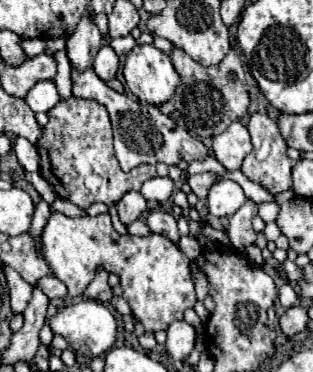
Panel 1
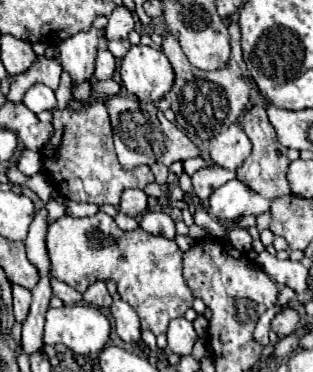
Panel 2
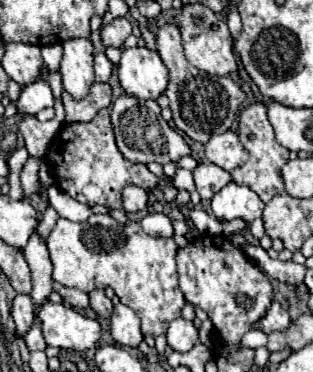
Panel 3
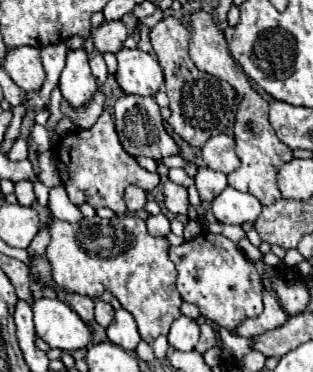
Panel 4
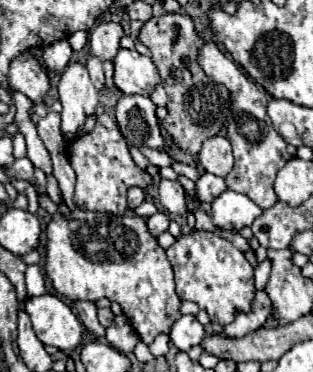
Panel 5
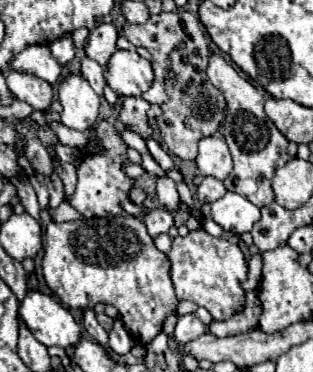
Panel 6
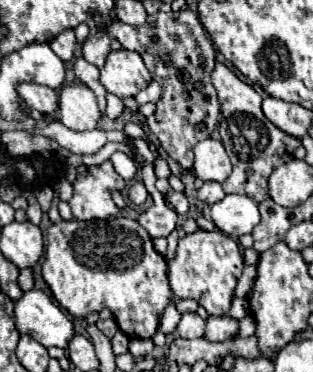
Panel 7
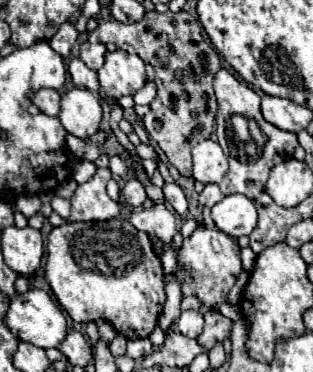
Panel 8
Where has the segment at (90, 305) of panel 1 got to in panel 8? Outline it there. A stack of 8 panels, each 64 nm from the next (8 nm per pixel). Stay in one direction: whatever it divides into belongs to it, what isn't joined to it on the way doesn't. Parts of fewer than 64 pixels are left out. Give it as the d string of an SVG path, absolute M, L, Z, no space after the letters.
M30 290L26 294L16 296L10 302L10 310L6 314L6 326L24 342L36 344L38 348L60 348L62 340L66 338L68 332L68 324L66 324L66 316L62 314L60 306L44 292L44 290Z

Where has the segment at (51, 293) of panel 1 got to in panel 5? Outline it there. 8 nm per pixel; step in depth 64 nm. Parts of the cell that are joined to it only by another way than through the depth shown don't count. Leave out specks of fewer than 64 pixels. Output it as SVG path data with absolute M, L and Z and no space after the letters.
M78 300L78 302L74 302L74 306L76 306L76 312L78 312L82 324L86 328L90 328L96 336L104 336L104 328L100 326L100 322L96 318L96 304L88 302L88 300Z

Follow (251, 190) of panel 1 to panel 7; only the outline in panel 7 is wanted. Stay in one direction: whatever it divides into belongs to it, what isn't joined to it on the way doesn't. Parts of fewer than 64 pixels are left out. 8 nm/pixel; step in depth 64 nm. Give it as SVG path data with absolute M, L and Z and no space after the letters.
M208 180L208 182L204 182L204 186L198 190L198 200L200 202L204 202L204 204L214 204L214 202L218 202L218 200L222 200L226 194L224 194L224 190L222 190L222 186L218 184L218 182L212 182L212 180Z

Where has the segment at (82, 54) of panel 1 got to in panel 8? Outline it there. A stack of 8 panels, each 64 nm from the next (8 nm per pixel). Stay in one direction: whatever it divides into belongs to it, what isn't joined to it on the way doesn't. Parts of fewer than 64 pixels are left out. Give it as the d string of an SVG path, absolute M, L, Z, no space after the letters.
M74 86L72 90L62 94L58 118L66 132L74 136L90 136L100 130L100 100L92 92L88 92L88 88Z

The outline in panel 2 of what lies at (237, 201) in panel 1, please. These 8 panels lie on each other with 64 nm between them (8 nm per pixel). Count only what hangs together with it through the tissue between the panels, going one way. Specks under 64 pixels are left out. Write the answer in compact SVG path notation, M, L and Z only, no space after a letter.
M230 180L210 194L210 212L220 220L238 216L258 216L272 206L272 200L248 190L240 180Z

